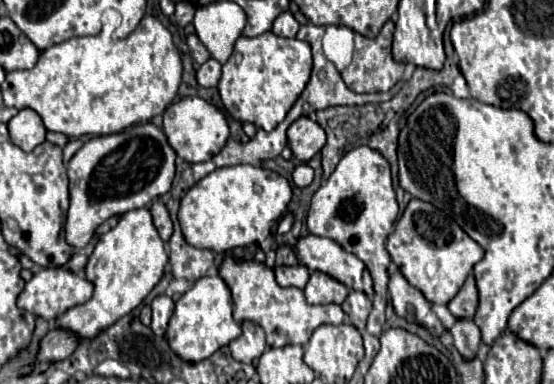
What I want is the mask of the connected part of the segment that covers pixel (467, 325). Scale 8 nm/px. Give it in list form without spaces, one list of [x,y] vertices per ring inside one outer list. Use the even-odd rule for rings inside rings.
[[[458,320],[452,328],[450,334],[454,338],[456,350],[464,356],[464,360],[474,360],[478,356],[480,348],[480,330],[474,324],[474,320]]]

